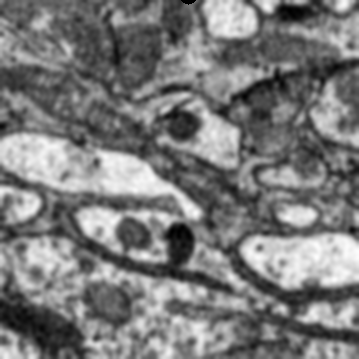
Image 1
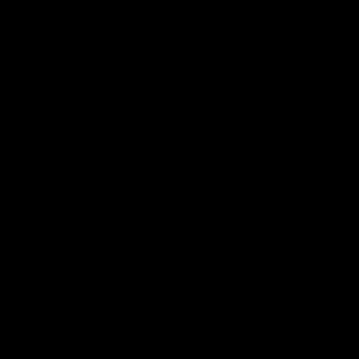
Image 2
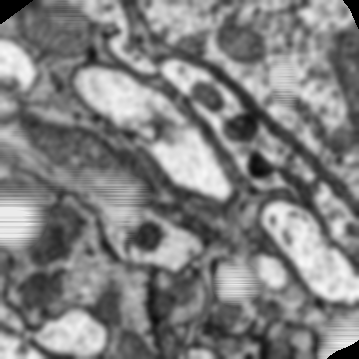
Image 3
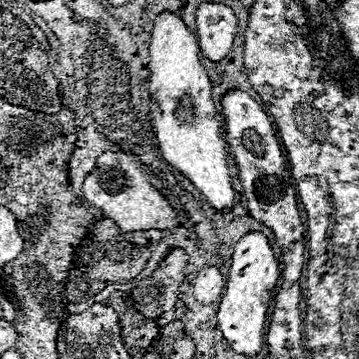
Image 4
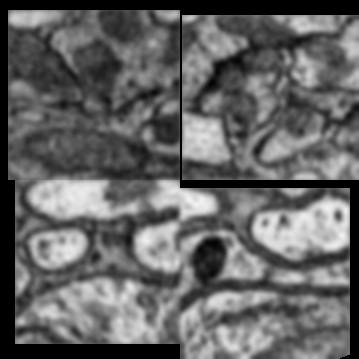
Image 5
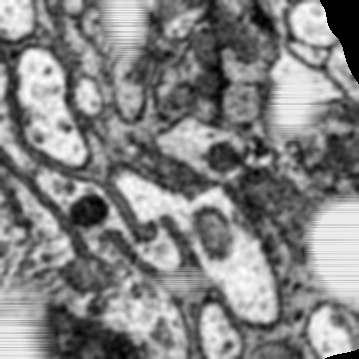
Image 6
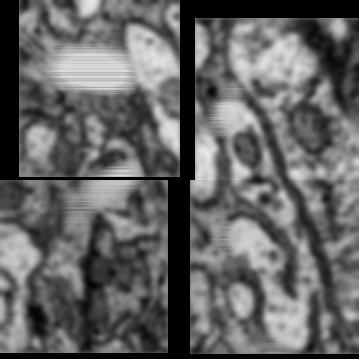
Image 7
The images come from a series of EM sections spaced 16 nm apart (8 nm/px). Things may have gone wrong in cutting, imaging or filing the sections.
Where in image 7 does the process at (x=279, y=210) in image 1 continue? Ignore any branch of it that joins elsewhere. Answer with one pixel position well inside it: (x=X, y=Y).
(x=242, y=298)

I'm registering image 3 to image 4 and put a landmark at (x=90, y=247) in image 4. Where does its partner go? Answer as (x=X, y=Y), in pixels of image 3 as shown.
(x=159, y=299)

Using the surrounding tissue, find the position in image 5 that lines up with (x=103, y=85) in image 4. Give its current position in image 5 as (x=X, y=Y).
(x=66, y=147)

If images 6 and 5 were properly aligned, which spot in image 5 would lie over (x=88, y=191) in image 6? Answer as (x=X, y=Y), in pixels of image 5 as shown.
(x=228, y=242)

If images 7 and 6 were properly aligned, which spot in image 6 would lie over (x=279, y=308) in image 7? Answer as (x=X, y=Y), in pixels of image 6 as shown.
(x=49, y=91)

